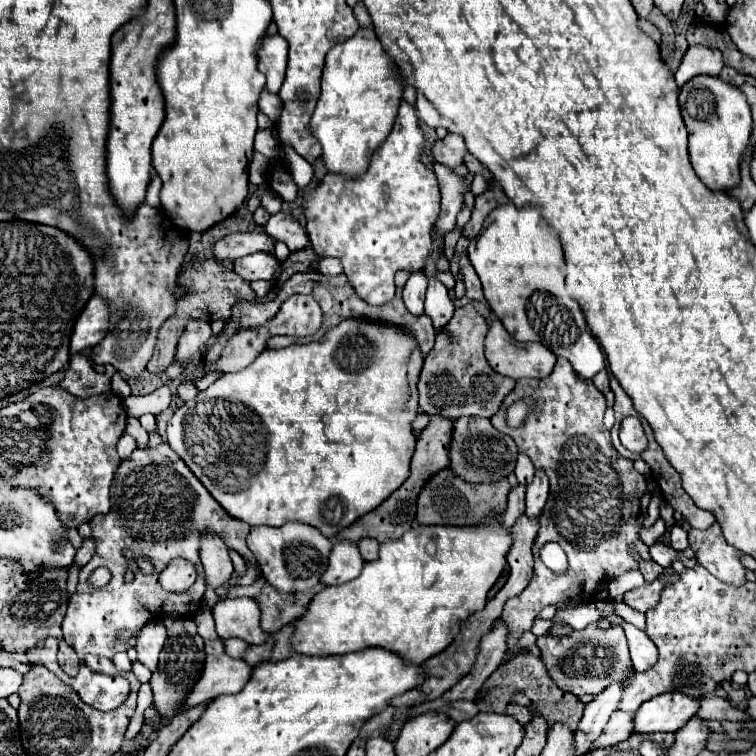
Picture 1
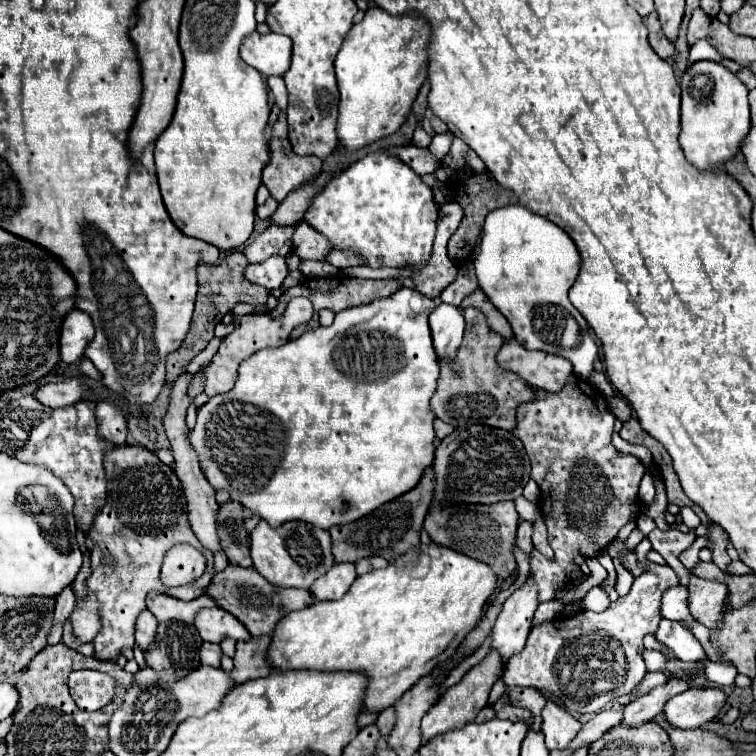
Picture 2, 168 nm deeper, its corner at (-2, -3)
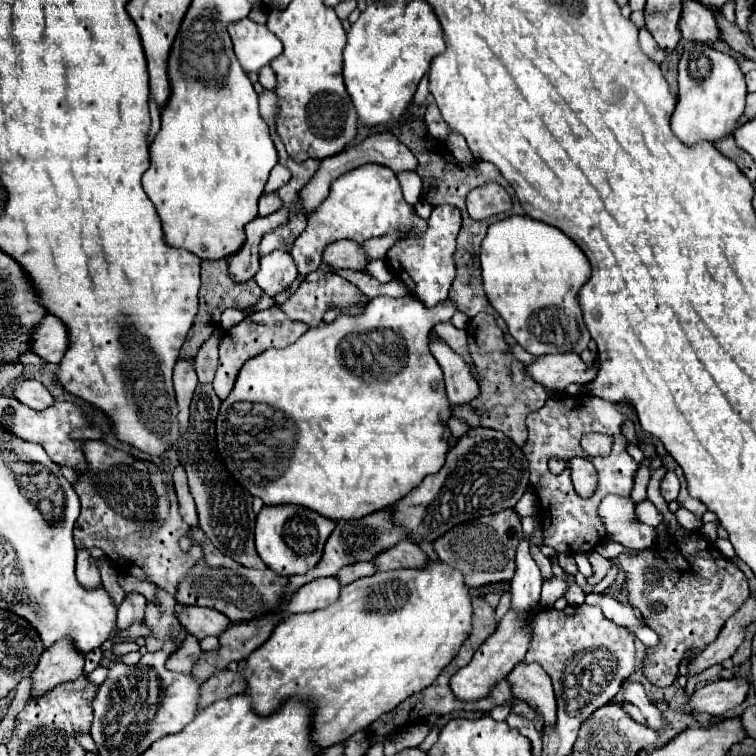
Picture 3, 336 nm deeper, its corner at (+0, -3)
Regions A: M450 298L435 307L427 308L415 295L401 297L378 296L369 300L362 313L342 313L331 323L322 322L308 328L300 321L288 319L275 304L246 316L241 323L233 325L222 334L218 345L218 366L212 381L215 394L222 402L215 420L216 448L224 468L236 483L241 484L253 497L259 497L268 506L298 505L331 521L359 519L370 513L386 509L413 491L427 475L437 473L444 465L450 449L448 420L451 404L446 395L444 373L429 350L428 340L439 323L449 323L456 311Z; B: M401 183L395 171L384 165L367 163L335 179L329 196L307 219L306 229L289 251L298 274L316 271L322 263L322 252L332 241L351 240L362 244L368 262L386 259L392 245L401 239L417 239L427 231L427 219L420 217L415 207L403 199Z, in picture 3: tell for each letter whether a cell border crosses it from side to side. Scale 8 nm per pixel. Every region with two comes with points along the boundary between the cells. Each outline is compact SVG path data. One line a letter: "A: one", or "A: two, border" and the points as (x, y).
A: two, border (308, 330), (287, 346), (270, 347), (249, 358), (240, 367), (235, 382), (224, 400)
B: two, border (399, 237), (396, 234), (372, 237), (362, 244)

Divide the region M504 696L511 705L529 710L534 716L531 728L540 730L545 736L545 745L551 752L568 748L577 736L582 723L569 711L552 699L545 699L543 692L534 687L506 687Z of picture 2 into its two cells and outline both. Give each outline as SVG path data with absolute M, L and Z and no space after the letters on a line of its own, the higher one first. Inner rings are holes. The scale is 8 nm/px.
M506 687L504 696L508 698L511 705L529 710L534 716L533 724L530 725L531 728L536 730L541 729L542 707L544 707L546 703L543 692L538 691L538 689L534 687Z
M552 699L546 700L542 707L540 731L544 733L545 745L550 752L568 748L581 727L582 723L569 711L565 711L559 703Z

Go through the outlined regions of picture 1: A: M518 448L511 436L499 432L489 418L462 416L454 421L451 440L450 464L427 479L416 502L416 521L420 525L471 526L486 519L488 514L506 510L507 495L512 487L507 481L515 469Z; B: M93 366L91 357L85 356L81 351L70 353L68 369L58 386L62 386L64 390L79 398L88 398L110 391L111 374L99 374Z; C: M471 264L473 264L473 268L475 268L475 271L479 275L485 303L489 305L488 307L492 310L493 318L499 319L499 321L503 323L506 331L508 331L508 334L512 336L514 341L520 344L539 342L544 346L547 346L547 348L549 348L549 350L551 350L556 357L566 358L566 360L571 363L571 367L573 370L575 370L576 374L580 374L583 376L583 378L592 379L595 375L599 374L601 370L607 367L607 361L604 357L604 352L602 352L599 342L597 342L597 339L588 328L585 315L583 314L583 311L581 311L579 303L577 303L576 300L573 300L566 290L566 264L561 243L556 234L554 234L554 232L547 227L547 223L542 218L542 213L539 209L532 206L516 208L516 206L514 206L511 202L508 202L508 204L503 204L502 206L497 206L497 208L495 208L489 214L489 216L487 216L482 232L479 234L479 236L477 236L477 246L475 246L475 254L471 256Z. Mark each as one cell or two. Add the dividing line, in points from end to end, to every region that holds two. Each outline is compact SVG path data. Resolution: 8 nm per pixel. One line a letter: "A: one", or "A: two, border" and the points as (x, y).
A: two, border (448, 466), (464, 480), (472, 482), (490, 482), (501, 476), (506, 477)
B: one
C: one

